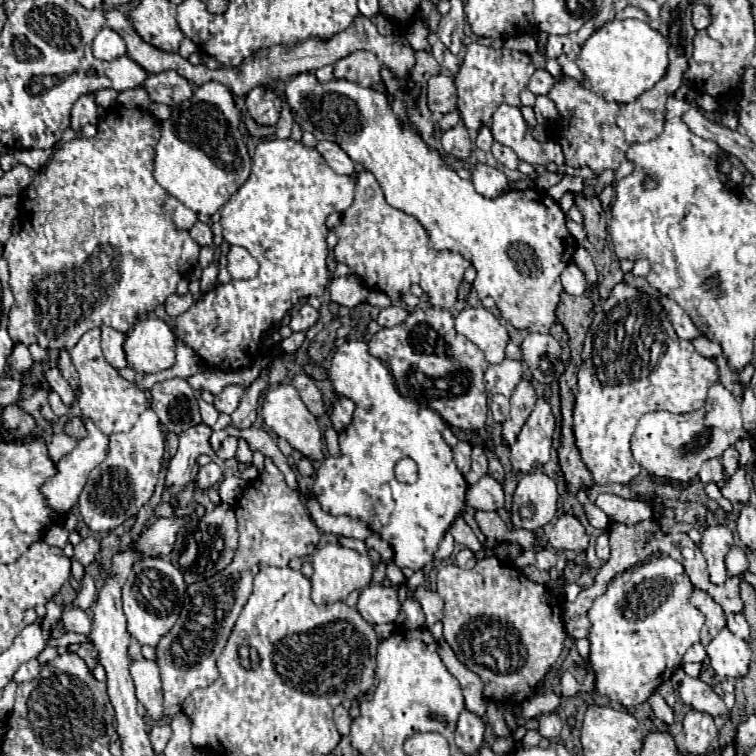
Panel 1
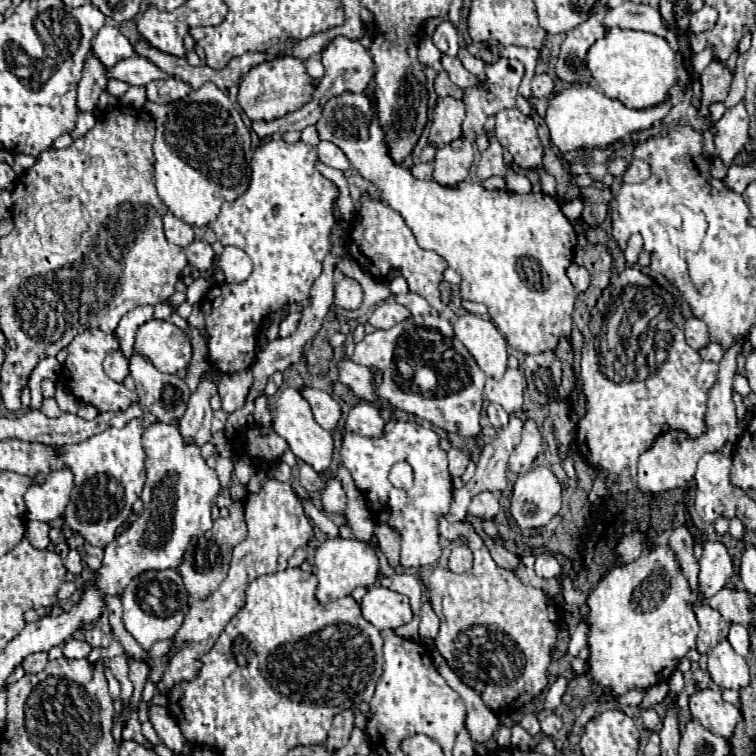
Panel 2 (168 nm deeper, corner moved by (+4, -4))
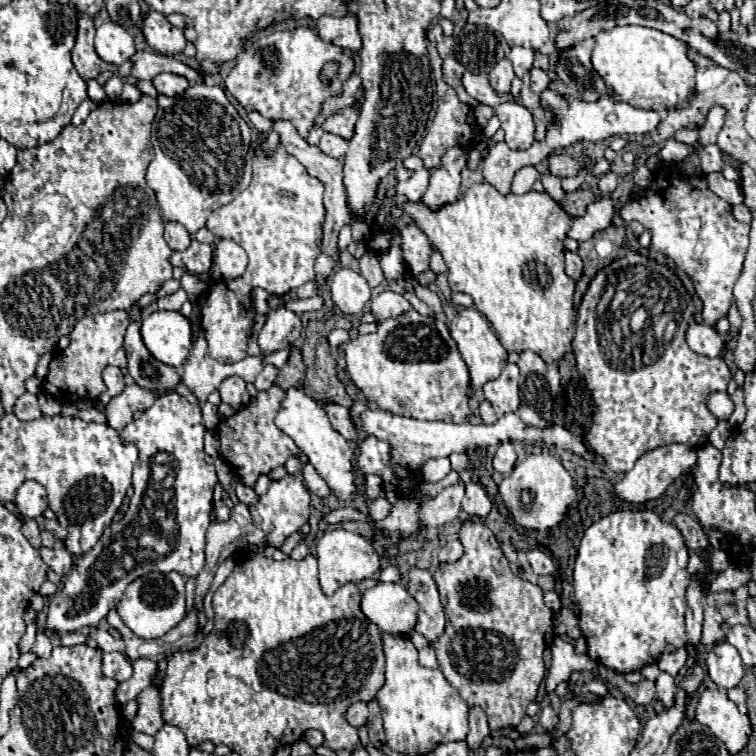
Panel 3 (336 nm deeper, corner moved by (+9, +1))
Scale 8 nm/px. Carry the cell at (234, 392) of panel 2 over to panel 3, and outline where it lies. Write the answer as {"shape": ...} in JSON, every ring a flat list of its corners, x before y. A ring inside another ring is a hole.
{"shape":[[239,376,225,378,219,386,219,394,221,394,221,400,235,410,249,404,249,392,245,388,245,380,239,378]]}

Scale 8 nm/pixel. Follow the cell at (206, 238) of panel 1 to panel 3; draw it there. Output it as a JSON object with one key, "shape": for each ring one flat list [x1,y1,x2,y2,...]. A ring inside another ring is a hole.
{"shape":[[191,240,191,246,183,252,183,262,189,274,205,274,209,272,211,262,213,262,213,250,209,244]]}

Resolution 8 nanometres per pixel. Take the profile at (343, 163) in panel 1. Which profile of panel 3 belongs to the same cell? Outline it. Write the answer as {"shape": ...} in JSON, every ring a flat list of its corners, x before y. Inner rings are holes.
{"shape":[[325,132,321,142,319,142,319,148,327,154,327,156,333,156,333,158,343,158,345,152,347,152,347,146,349,142,337,134,329,134]]}

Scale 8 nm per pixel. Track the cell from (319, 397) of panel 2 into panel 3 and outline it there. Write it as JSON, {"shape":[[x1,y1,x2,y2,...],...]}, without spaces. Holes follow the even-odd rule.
{"shape":[[323,404,333,428,345,436,347,440,357,440,357,432,355,432,355,424,349,416,349,408,345,406,339,406,339,404]]}

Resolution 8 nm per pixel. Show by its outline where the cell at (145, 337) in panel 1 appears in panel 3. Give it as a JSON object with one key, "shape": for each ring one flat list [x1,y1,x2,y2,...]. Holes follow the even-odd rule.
{"shape":[[157,310,143,318,141,334,147,350,163,364,181,370,191,350,191,324,181,312]]}

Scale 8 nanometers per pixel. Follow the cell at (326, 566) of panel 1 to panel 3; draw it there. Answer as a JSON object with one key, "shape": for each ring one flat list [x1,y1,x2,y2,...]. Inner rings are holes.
{"shape":[[343,528,323,534,323,538,317,542,317,560,319,560,319,582,325,594,333,594,339,586,347,582,361,582,363,578,373,578,373,574,377,574,379,570,379,558,371,542,365,540,361,534,353,534]]}

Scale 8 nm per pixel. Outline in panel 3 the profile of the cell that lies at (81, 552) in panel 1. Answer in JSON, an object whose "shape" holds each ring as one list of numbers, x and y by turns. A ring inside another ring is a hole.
{"shape":[[39,548,43,562,59,576,63,576,73,566,73,556,65,548]]}

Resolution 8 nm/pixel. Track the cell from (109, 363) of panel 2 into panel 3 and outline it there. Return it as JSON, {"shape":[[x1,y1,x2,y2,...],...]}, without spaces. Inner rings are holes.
{"shape":[[113,366,105,368,105,372,103,372,103,382,105,382,105,388,107,388,107,390,97,398,97,402,95,402,95,408,97,408,97,410,105,410,105,406,109,404,109,400,115,398,115,396,119,396,119,394,123,392,123,388,125,388,123,372,121,372,119,368,113,368]]}

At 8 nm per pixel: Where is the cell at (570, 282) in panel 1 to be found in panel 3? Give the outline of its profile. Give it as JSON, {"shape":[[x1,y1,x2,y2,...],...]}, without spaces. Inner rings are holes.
{"shape":[[565,252,565,272,573,278,579,280,581,272,583,272,583,262,575,252]]}

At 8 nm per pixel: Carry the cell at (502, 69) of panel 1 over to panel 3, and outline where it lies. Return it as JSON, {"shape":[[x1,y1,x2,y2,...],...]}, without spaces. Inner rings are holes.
{"shape":[[503,58,501,62,497,62,497,66,493,68,493,72,489,72,489,82,493,84,493,88,501,94,509,92,509,86,515,78,515,72,513,72,513,66,507,58]]}

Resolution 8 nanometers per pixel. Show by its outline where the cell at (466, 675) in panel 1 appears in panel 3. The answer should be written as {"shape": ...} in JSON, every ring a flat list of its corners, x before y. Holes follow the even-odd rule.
{"shape":[[471,708,469,710,469,734,467,734,467,746,469,750,477,750,481,748,483,738,489,734,489,726,487,726,487,716,481,708]]}

